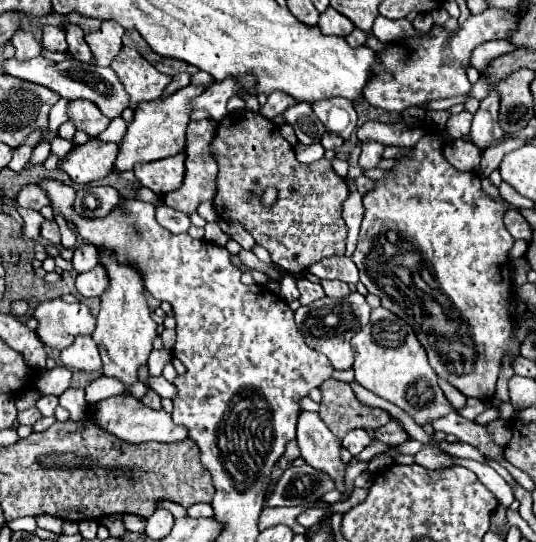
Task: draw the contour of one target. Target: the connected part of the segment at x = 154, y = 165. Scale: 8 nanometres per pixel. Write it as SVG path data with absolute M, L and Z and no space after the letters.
M179 152L171 158L147 162L147 164L135 164L133 172L137 180L153 190L157 196L163 196L171 190L177 190L183 184L183 174L185 174L185 154Z

